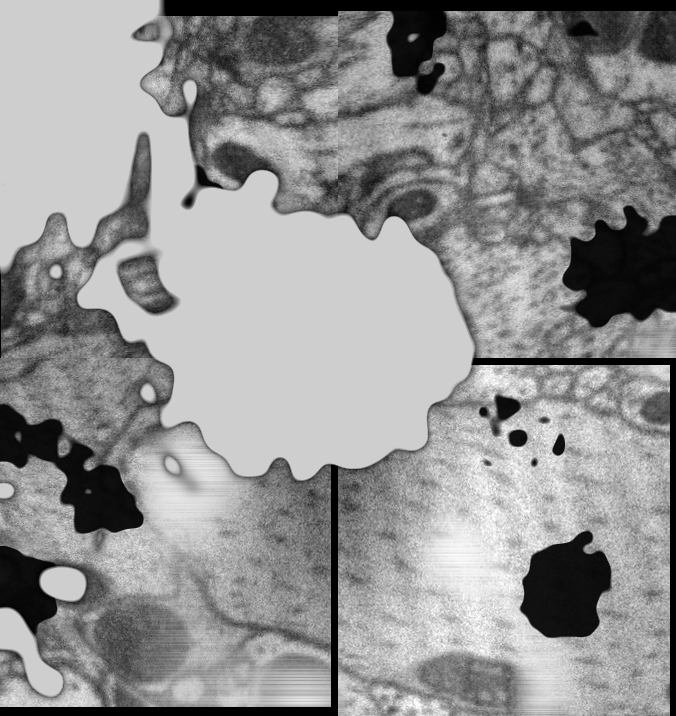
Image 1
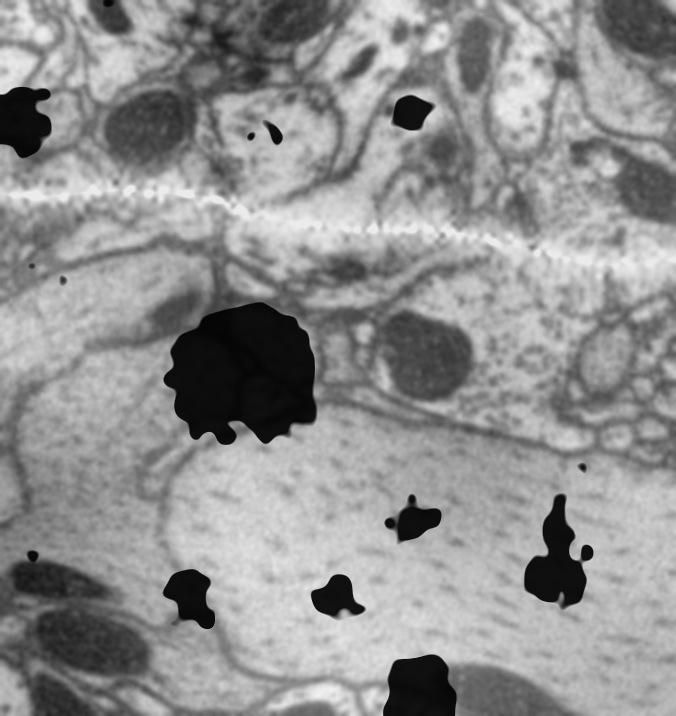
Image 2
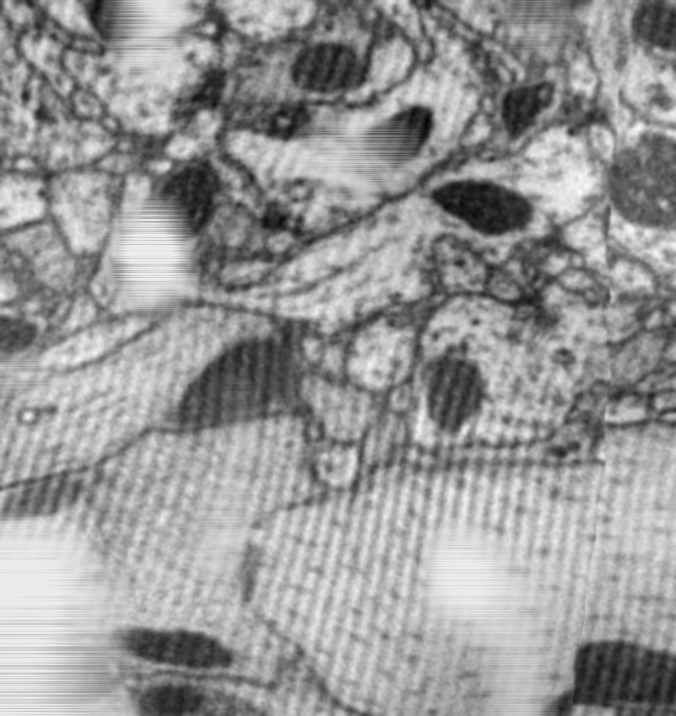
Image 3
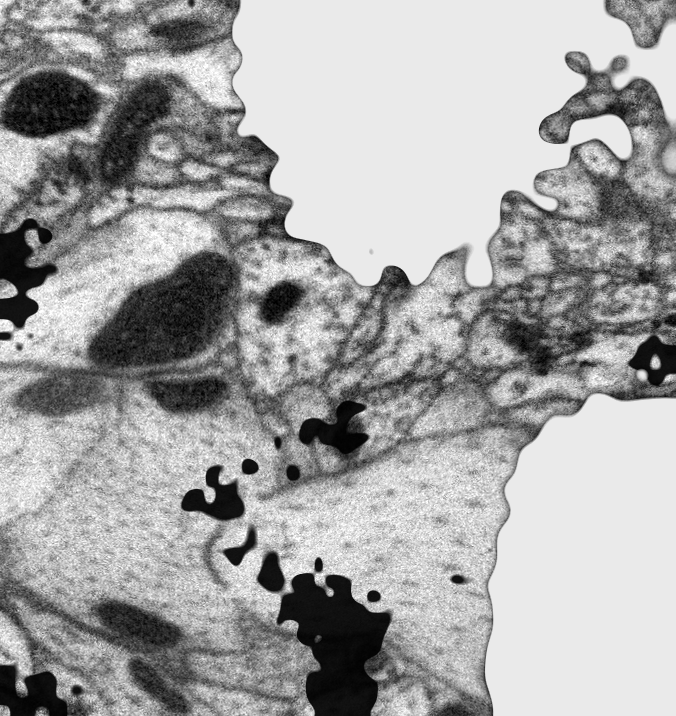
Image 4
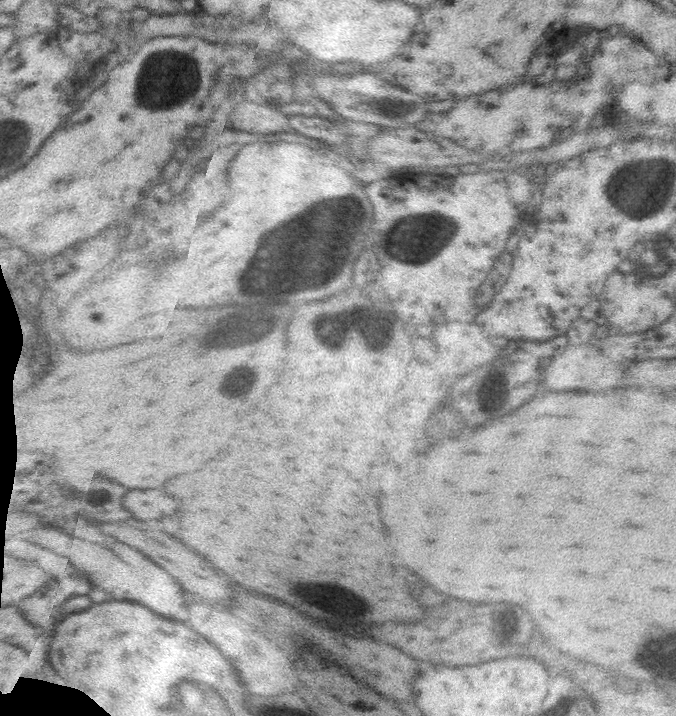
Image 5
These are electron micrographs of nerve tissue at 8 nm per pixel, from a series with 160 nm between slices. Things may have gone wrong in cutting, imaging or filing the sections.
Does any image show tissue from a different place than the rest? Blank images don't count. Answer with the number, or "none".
none

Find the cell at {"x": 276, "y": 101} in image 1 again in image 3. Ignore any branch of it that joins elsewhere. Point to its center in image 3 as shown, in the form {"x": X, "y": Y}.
{"x": 390, "y": 61}

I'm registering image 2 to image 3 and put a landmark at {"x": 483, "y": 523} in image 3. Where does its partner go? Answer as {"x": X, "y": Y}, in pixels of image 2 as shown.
{"x": 444, "y": 484}

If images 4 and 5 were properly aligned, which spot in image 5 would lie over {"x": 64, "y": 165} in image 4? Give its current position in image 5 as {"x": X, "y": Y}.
{"x": 169, "y": 138}

